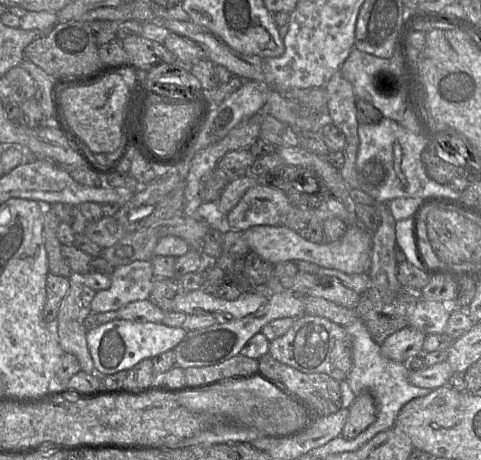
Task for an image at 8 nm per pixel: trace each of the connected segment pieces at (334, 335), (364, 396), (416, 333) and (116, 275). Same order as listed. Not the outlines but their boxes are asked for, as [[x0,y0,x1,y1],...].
[[268,313,352,382],[342,392,378,439],[380,326,425,364],[92,260,154,312]]

